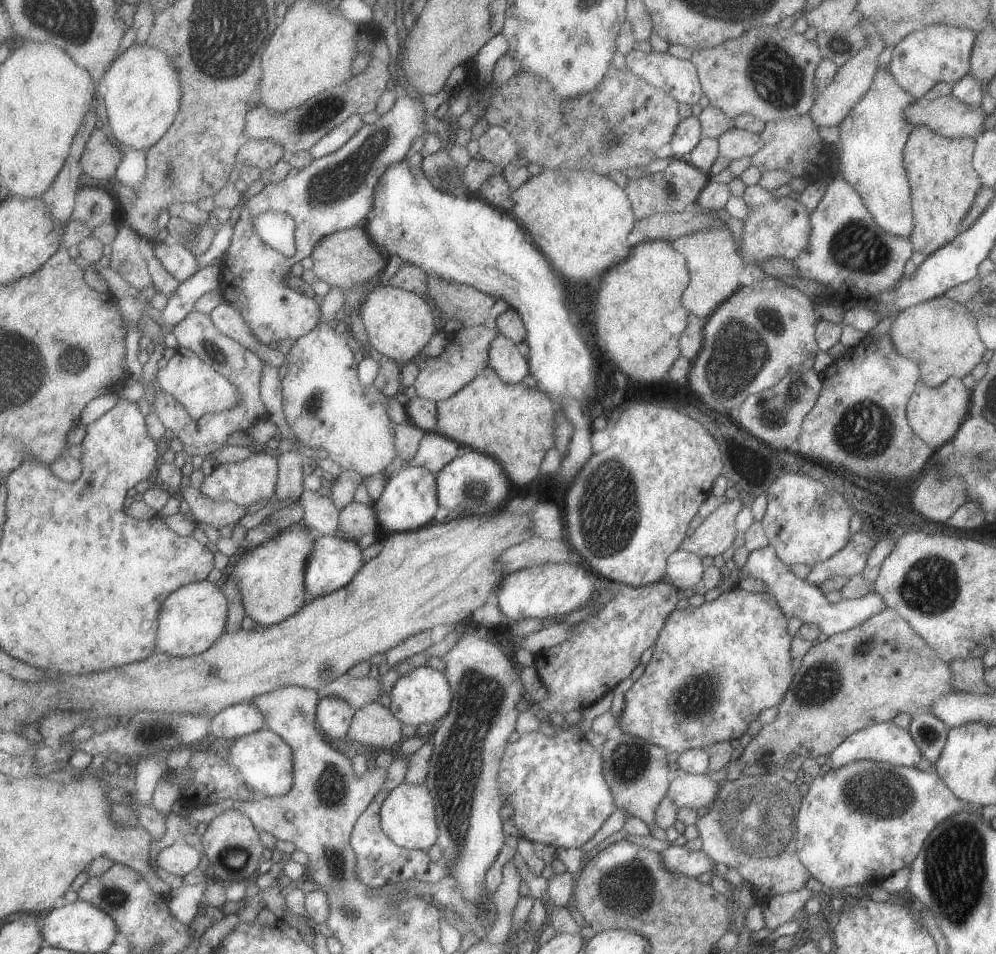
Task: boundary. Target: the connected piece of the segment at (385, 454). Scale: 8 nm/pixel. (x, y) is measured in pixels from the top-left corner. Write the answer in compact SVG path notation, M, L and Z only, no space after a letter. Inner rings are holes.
M322 320L316 330L295 342L292 351L288 354L286 366L281 368L285 384L285 411L297 434L295 448L279 456L281 475L274 502L280 502L283 510L300 501L302 494L306 492L304 481L307 475L304 474L304 464L308 460L308 453L312 450L328 452L332 460L344 470L356 471L365 477L384 473L399 455L398 424L390 414L392 396L386 396L378 386L368 386L363 383L360 376L360 361L358 362L356 353L350 348L348 339L338 334L332 324Z

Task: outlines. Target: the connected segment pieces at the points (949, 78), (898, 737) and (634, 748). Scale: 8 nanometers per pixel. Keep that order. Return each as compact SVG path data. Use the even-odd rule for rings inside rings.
M926 26L911 32L893 48L889 71L900 85L915 99L939 82L955 83L970 73L971 54L978 32L950 26Z
M892 721L878 723L856 731L841 742L840 746L837 746L828 757L830 757L832 769L857 760L878 761L907 767L916 767L924 761L923 754L908 729L901 729Z
M617 731L609 736L601 746L603 755L603 775L611 787L617 808L622 808L628 817L636 817L649 826L652 838L667 840L667 832L656 822L657 808L662 799L667 795L671 783L671 774L666 762L666 750L660 750L659 746L649 743L647 740Z

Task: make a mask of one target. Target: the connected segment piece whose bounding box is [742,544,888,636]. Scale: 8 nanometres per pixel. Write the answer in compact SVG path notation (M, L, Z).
M770 544L750 552L742 572L743 575L763 580L766 583L766 591L776 597L780 608L788 618L798 618L803 621L803 624L817 624L821 632L828 636L850 630L862 624L872 615L888 608L882 596L875 589L857 599L842 598L837 603L828 602L827 595L818 586L810 584L806 579L792 573L790 567L778 558L776 551Z

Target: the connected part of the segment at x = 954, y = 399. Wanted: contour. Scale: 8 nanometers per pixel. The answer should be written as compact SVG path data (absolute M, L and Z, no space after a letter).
M950 377L937 387L929 387L924 381L918 381L908 402L908 422L912 430L933 450L941 452L942 446L951 442L962 423L970 416L971 395L972 391L958 377Z

